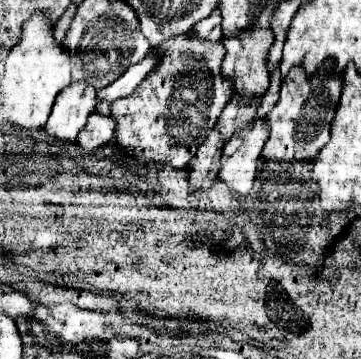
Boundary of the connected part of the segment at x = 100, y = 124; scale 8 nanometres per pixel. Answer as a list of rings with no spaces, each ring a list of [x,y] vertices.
[[[91,112],[85,128],[79,132],[79,146],[83,152],[93,152],[97,146],[111,142],[115,136],[115,120],[113,116],[103,116],[99,112]]]

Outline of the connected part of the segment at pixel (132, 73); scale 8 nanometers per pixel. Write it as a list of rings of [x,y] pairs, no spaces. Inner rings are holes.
[[[151,48],[149,50],[149,56],[145,56],[145,60],[141,60],[141,64],[135,64],[135,66],[129,66],[113,84],[109,84],[107,88],[99,90],[97,92],[97,102],[101,100],[107,100],[107,102],[113,102],[121,96],[127,96],[129,92],[133,92],[133,88],[143,80],[143,76],[153,68],[157,56],[161,54],[159,48]]]

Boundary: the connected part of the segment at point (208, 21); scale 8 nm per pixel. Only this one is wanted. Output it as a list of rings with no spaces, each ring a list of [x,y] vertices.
[[[215,8],[209,18],[199,20],[199,24],[195,24],[193,32],[197,32],[199,36],[203,36],[207,40],[219,40],[223,36],[223,32],[221,32],[221,10]]]

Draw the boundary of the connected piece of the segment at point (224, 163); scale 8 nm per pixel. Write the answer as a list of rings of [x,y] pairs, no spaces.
[[[265,118],[251,120],[245,128],[237,130],[223,148],[219,178],[239,194],[249,194],[259,170],[259,156],[269,138],[269,124]]]

